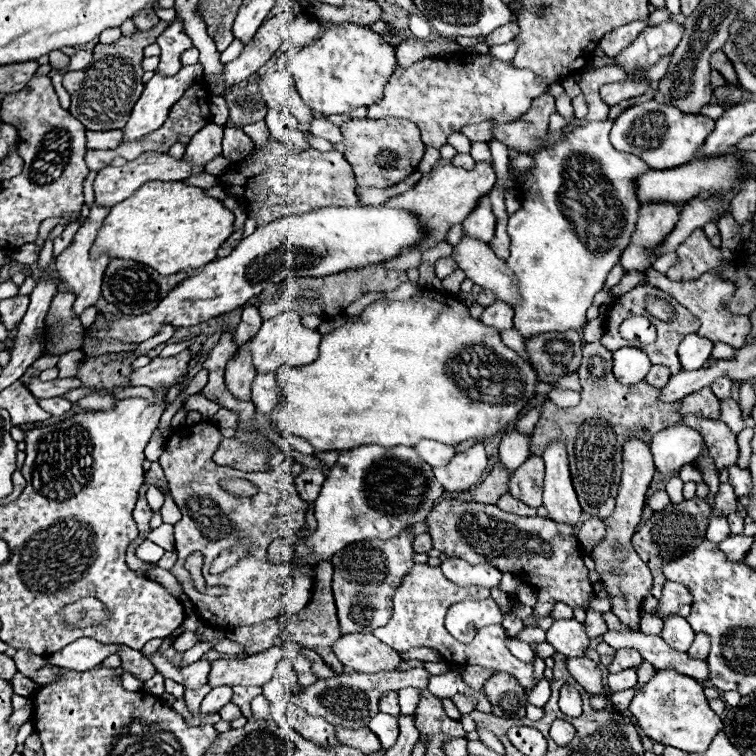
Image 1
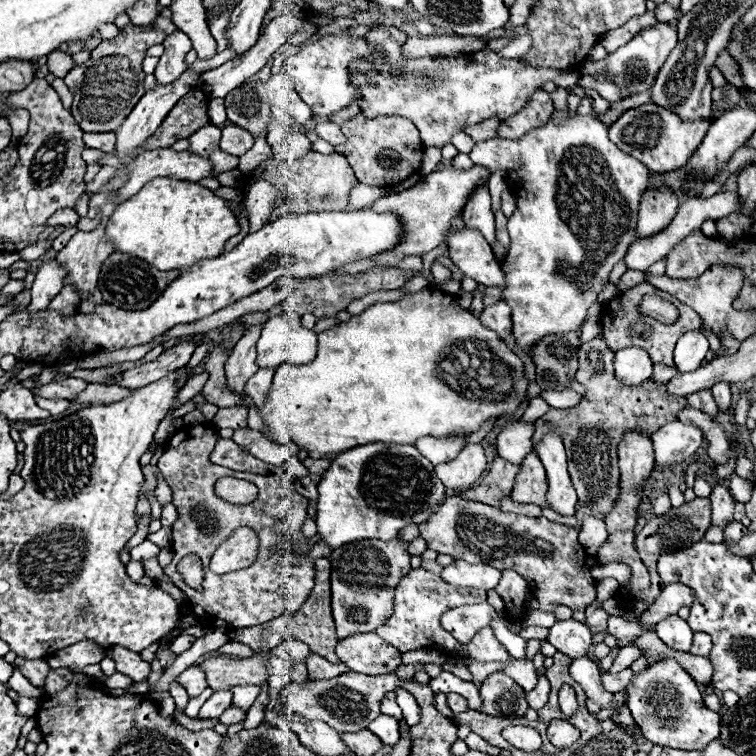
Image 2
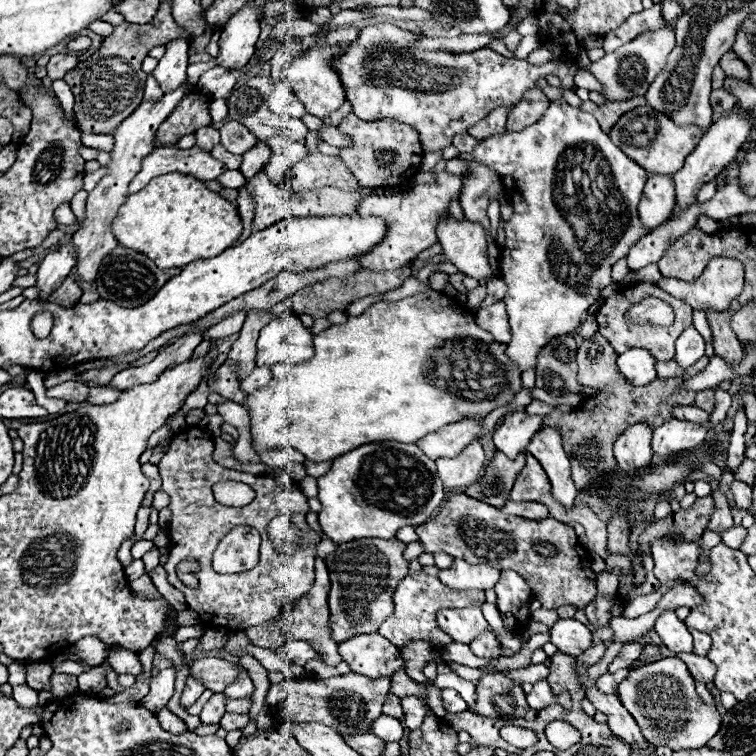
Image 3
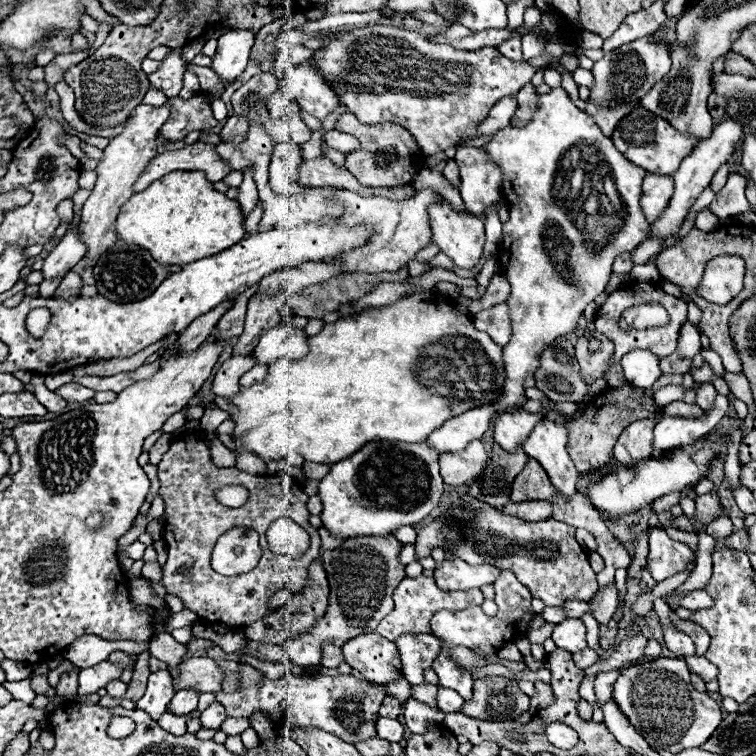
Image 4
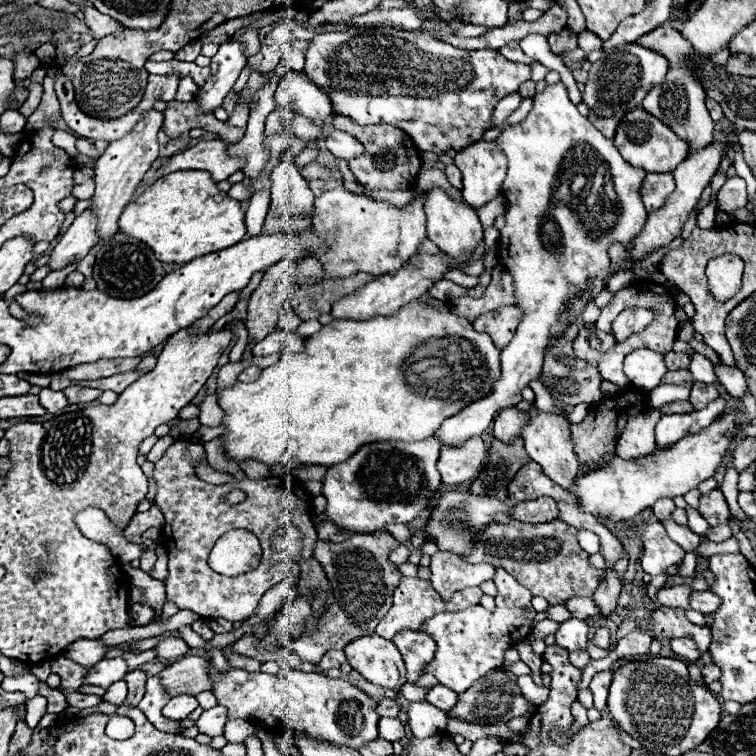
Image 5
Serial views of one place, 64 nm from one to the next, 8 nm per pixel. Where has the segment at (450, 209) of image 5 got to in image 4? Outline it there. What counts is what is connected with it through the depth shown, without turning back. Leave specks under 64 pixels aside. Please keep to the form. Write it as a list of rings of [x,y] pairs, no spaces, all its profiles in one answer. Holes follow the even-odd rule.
[[[444,198],[434,202],[428,208],[430,216],[430,228],[432,228],[432,242],[438,244],[438,248],[454,260],[460,268],[474,268],[482,256],[484,246],[484,220],[472,216],[468,210],[454,210]]]

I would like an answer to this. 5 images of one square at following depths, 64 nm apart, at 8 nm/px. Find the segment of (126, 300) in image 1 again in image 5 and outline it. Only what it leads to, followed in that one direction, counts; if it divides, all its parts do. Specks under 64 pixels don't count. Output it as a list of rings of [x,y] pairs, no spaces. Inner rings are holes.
[[[116,232],[112,238],[102,242],[96,252],[96,264],[94,264],[94,280],[98,282],[98,290],[114,296],[114,298],[138,298],[146,292],[150,292],[168,272],[178,270],[178,264],[166,264],[156,260],[154,252],[140,240]]]

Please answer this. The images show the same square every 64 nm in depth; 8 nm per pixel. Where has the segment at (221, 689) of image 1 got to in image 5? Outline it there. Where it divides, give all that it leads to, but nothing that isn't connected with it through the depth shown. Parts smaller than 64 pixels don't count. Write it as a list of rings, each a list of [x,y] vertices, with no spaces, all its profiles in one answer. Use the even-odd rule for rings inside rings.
[[[214,706],[210,710],[204,710],[204,714],[196,720],[196,728],[198,728],[198,732],[202,732],[206,736],[216,738],[216,736],[222,736],[226,722],[228,722],[226,708],[224,706]]]

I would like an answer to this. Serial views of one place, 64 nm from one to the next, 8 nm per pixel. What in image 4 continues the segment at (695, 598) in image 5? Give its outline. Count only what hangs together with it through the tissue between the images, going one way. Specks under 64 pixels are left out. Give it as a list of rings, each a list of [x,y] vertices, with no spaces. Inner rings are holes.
[[[692,590],[682,598],[682,606],[690,610],[708,610],[714,606],[714,600],[706,590]]]

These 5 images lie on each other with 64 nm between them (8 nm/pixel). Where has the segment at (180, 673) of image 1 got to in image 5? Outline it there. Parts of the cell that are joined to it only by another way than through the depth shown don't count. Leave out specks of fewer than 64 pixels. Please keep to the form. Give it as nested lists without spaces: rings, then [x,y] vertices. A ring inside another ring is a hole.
[[[180,694],[176,698],[170,698],[170,702],[162,708],[162,716],[170,720],[182,720],[182,718],[188,718],[188,714],[194,708],[198,708],[198,702],[194,700],[194,696]]]

